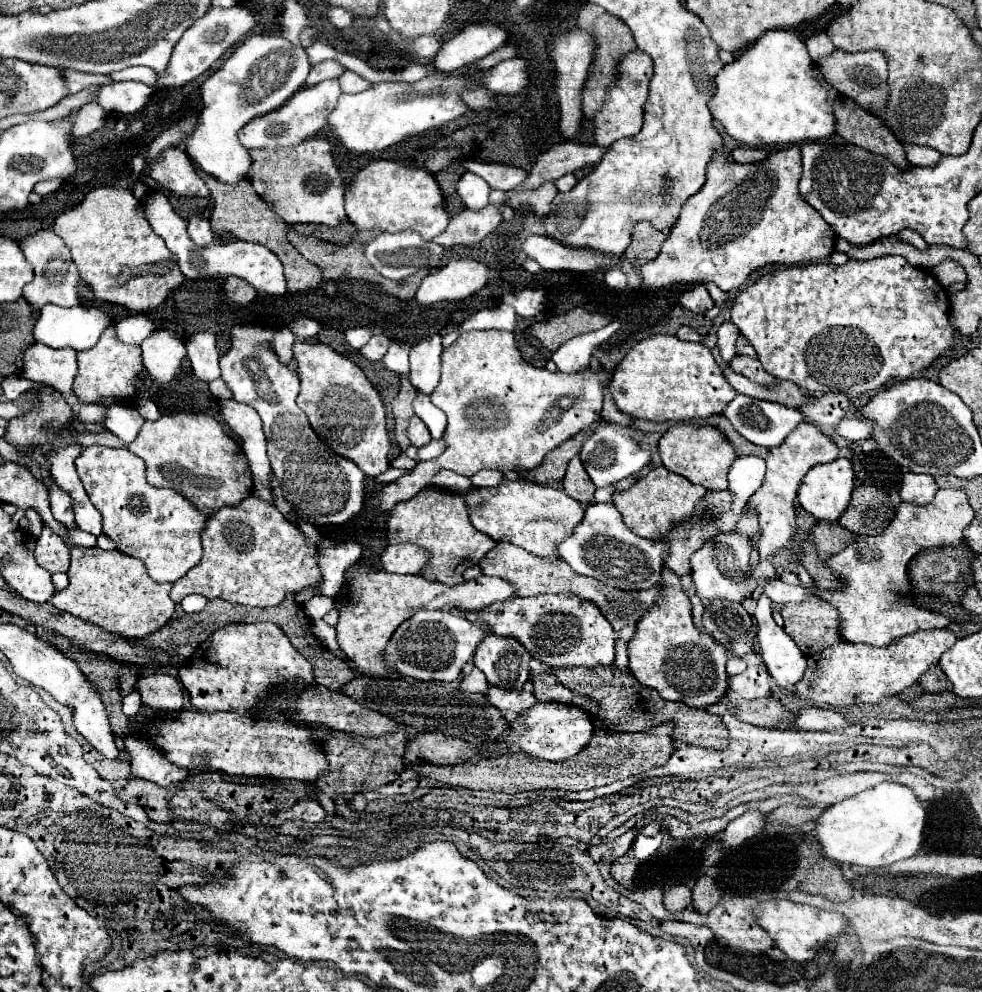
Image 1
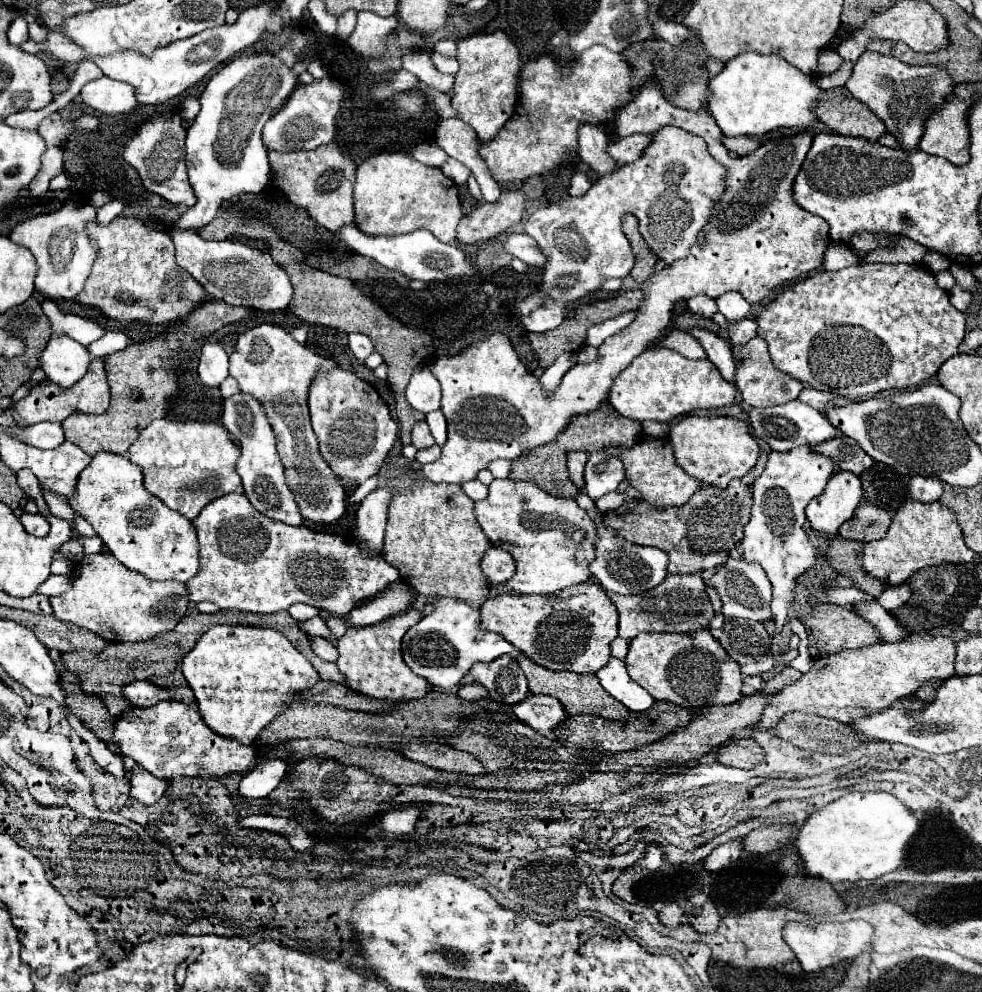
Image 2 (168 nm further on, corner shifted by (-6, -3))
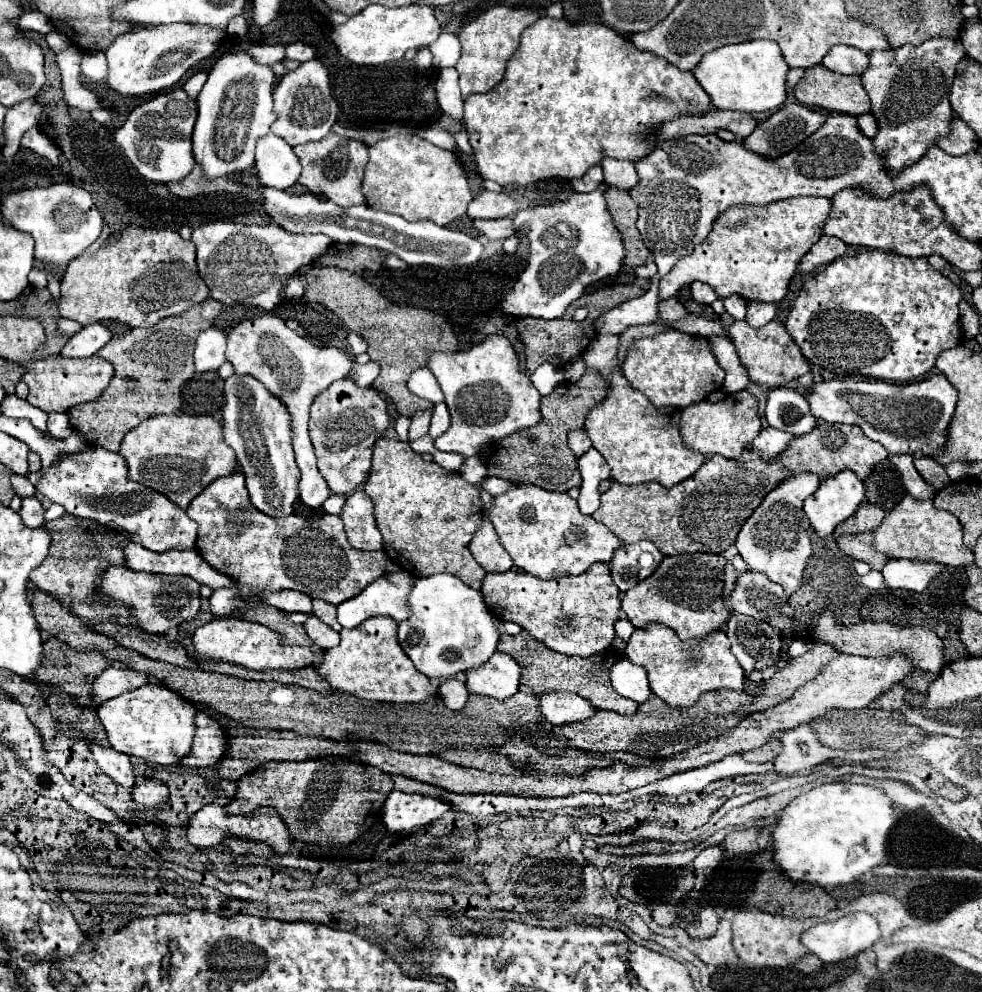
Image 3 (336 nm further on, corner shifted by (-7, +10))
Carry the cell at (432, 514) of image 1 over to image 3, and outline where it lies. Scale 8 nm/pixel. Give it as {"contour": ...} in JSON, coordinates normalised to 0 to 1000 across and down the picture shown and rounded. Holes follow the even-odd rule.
{"contour":[[[388,441],[380,453],[380,471],[372,489],[372,497],[382,507],[382,523],[390,539],[390,555],[402,570],[423,582],[459,578],[480,594],[490,592],[494,574],[482,564],[478,555],[478,547],[484,539],[484,533],[488,533],[492,527],[488,493],[484,489],[476,487],[465,475],[455,475],[443,465],[431,465],[431,461],[423,457],[416,447]]]}

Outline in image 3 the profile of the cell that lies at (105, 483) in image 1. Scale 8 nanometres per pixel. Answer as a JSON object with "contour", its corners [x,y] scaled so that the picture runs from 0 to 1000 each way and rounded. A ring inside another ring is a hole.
{"contour":[[[91,451],[87,457],[68,461],[68,465],[62,465],[56,473],[50,473],[38,489],[38,495],[54,507],[64,509],[68,517],[109,529],[152,555],[168,557],[199,553],[201,527],[168,499],[133,485],[129,465],[123,457],[113,457],[105,451]]]}

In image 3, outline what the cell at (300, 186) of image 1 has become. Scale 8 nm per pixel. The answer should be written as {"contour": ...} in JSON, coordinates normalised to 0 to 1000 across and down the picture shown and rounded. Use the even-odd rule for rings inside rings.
{"contour":[[[333,134],[327,142],[300,146],[298,152],[309,166],[304,184],[311,186],[319,197],[331,199],[347,209],[359,209],[359,207],[372,205],[372,199],[368,195],[370,170],[374,164],[374,146],[372,144],[347,138],[343,134]]]}

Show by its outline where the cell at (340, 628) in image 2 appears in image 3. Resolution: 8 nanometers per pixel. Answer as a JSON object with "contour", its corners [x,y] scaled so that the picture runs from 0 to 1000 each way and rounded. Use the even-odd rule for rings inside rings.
{"contour":[[[319,606],[319,620],[325,622],[331,630],[335,630],[341,636],[347,636],[347,630],[343,628],[343,612],[333,606]]]}

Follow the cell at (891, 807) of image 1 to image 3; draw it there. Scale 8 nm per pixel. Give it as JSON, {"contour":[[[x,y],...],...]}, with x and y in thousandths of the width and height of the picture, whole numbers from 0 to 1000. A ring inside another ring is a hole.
{"contour":[[[842,789],[826,795],[824,799],[808,805],[787,836],[789,848],[789,868],[801,884],[808,888],[822,888],[828,892],[863,892],[869,890],[877,880],[887,878],[891,872],[903,868],[903,844],[905,838],[915,828],[918,818],[907,809],[905,801],[889,791],[869,791],[869,789]]]}

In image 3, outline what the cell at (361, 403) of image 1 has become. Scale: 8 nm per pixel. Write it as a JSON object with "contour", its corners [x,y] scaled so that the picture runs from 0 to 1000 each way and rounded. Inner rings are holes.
{"contour":[[[349,380],[325,396],[317,408],[315,439],[323,459],[323,471],[335,487],[337,497],[357,499],[374,483],[378,473],[380,451],[396,430],[394,406],[380,390],[366,390],[359,382]]]}

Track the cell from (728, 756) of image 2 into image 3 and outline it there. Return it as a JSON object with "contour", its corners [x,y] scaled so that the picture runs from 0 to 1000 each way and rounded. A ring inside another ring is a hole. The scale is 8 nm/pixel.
{"contour":[[[783,745],[777,753],[771,753],[771,755],[765,755],[765,757],[759,757],[757,763],[761,767],[767,767],[767,769],[779,769],[779,767],[785,767],[787,763],[791,763],[795,757],[795,751],[791,745]]]}

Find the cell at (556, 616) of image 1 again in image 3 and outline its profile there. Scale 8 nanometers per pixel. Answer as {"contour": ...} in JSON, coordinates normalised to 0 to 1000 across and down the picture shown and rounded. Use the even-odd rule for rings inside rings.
{"contour":[[[606,568],[596,578],[588,582],[569,582],[569,584],[545,584],[537,578],[529,576],[516,576],[516,578],[496,578],[490,590],[490,598],[494,602],[496,614],[508,622],[510,626],[522,626],[537,638],[541,638],[549,648],[555,652],[573,658],[573,660],[586,660],[586,662],[602,662],[606,658],[616,656],[624,642],[626,642],[626,626],[630,624],[632,606],[630,606],[630,594],[622,584],[618,568]]]}

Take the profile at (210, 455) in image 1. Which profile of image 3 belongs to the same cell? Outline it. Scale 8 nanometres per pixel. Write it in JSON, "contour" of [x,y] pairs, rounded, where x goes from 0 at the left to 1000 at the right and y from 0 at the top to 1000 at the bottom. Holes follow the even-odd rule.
{"contour":[[[184,416],[184,418],[152,420],[127,439],[125,449],[123,449],[123,459],[127,461],[127,465],[131,469],[131,479],[133,479],[135,485],[166,497],[168,501],[172,501],[184,513],[190,513],[192,507],[197,505],[197,501],[203,495],[207,495],[215,485],[219,485],[223,481],[229,481],[229,479],[237,479],[241,475],[239,455],[227,443],[227,428],[213,418]]]}

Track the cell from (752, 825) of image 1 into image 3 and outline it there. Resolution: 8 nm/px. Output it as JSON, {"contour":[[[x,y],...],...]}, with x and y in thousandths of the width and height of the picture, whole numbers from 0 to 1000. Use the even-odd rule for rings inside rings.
{"contour":[[[734,852],[718,854],[718,856],[708,864],[708,868],[706,868],[706,872],[708,872],[708,880],[710,880],[710,882],[718,882],[720,878],[728,876],[728,874],[734,870],[736,862],[738,862],[738,858],[736,858]]]}

